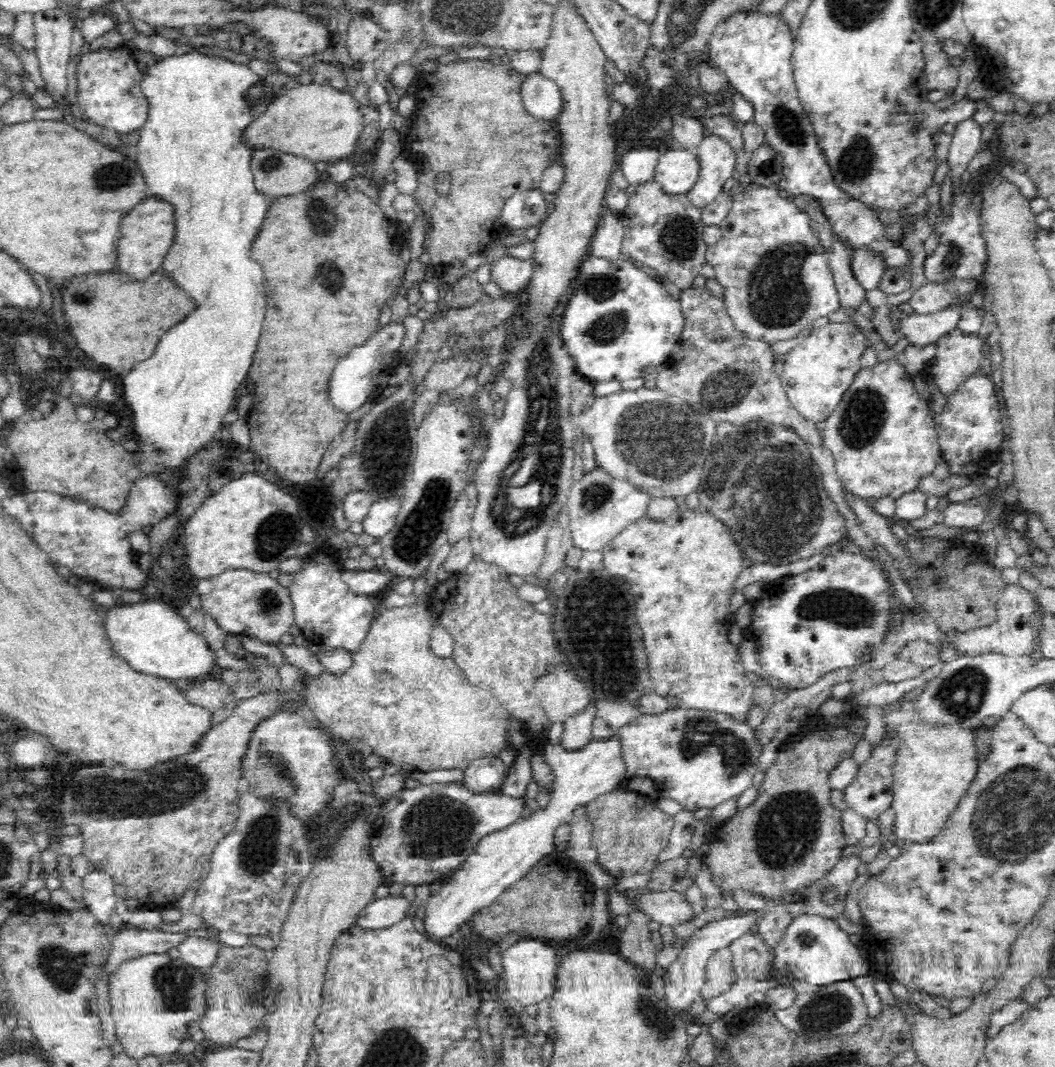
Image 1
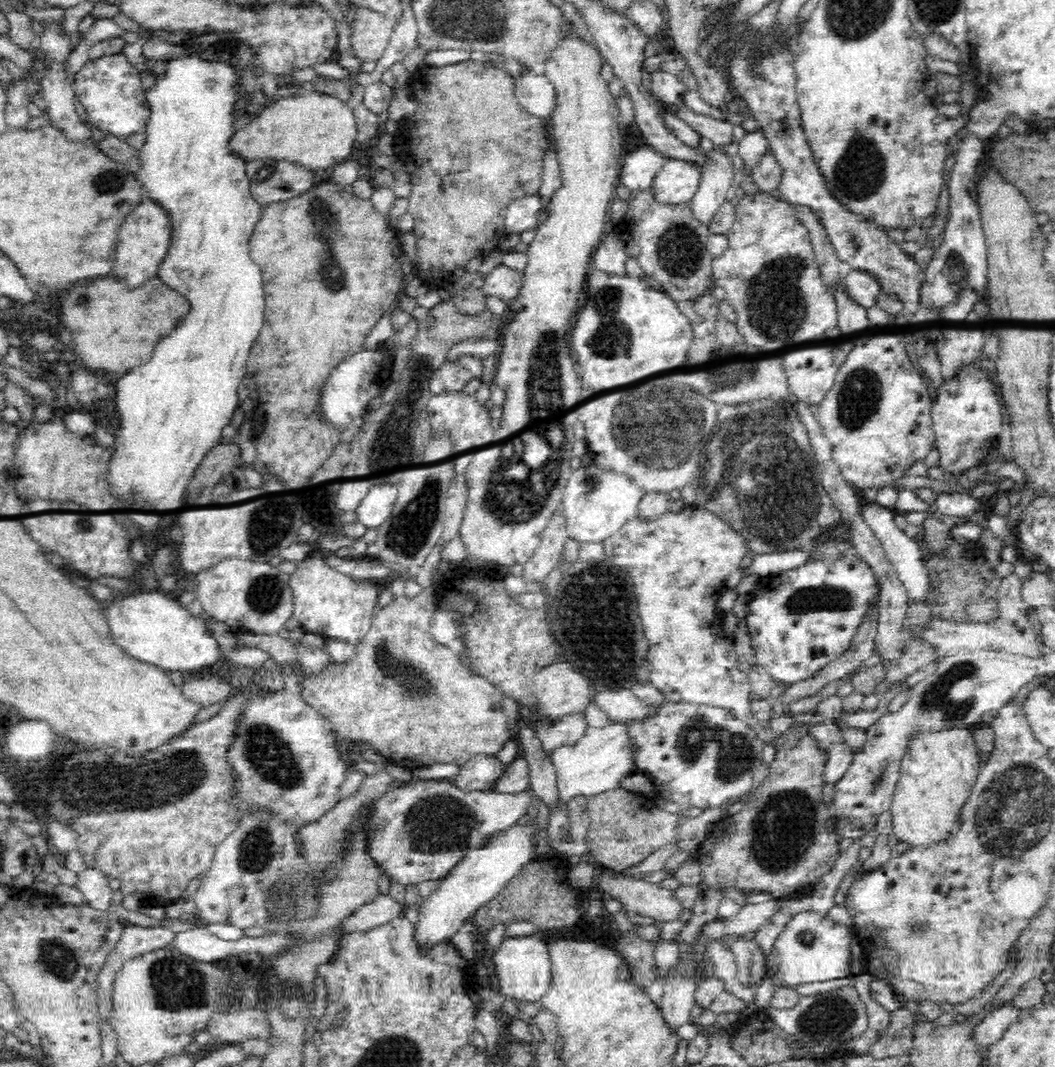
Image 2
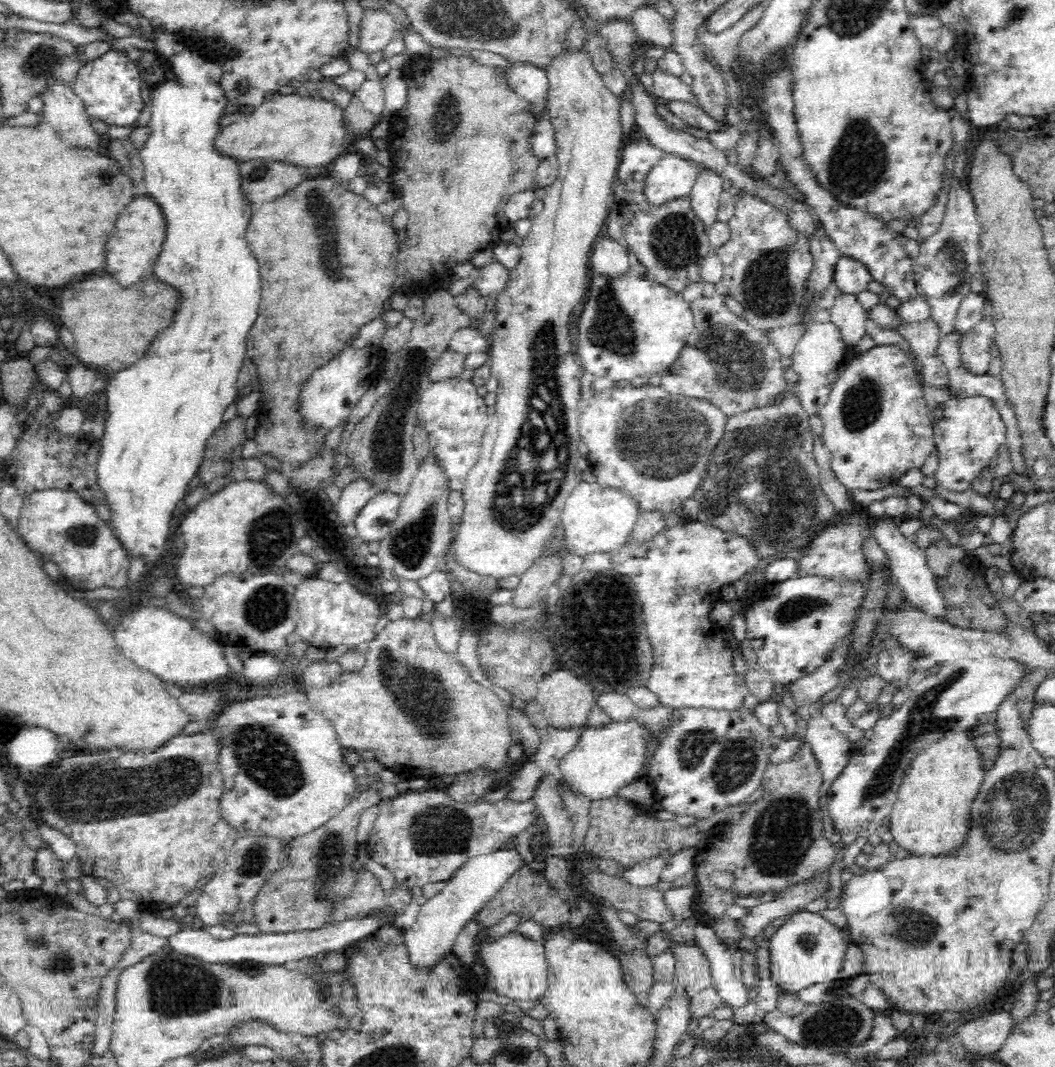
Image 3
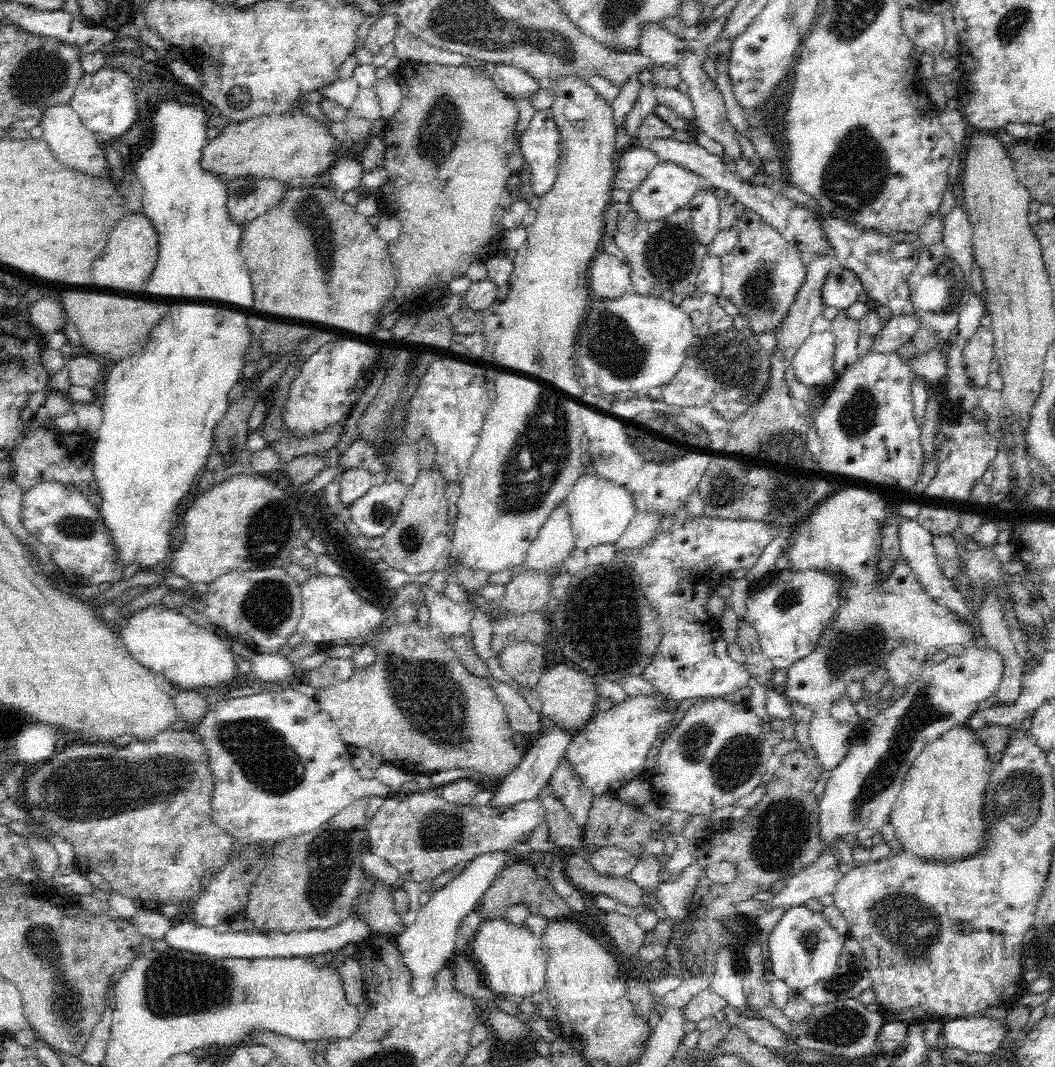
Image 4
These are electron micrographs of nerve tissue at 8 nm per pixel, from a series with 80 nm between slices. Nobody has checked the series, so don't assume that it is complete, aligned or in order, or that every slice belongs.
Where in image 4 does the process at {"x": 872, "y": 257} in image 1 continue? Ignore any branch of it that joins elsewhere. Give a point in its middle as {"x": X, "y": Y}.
{"x": 842, "y": 289}

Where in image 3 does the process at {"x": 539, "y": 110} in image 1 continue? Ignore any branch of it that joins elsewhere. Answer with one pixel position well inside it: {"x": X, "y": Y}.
{"x": 530, "y": 83}

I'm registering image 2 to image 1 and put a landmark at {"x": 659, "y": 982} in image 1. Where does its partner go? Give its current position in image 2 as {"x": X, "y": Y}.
{"x": 658, "y": 979}

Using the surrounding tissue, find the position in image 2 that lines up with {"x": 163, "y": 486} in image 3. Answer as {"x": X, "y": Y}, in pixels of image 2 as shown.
{"x": 165, "y": 496}

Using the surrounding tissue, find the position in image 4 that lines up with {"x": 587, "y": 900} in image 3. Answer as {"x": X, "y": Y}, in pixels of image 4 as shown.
{"x": 588, "y": 895}

